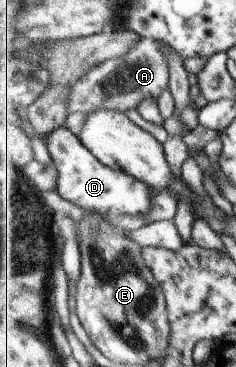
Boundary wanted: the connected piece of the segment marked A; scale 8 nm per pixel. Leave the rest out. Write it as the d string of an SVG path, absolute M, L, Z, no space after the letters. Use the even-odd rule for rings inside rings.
M143 37L124 56L104 61L101 65L93 68L73 86L72 90L70 90L70 112L83 112L89 115L90 113L96 113L106 108L112 108L114 111L126 113L129 108L130 110L137 110L138 105L149 97L154 97L159 100L159 96L169 88L169 80L171 77L169 60L164 50L165 48L161 41Z

